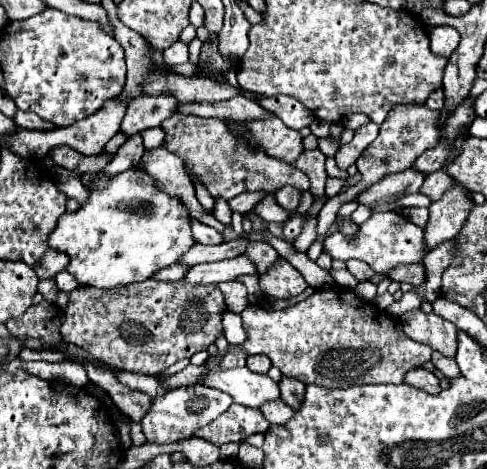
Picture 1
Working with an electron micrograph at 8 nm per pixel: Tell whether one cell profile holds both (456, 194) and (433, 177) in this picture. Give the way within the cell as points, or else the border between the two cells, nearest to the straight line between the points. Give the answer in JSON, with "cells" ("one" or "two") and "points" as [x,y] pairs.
{"cells":"two","points":[[433,201],[435,201],[435,199],[440,199],[442,197],[443,191],[446,191],[447,187],[451,185],[451,177]]}

